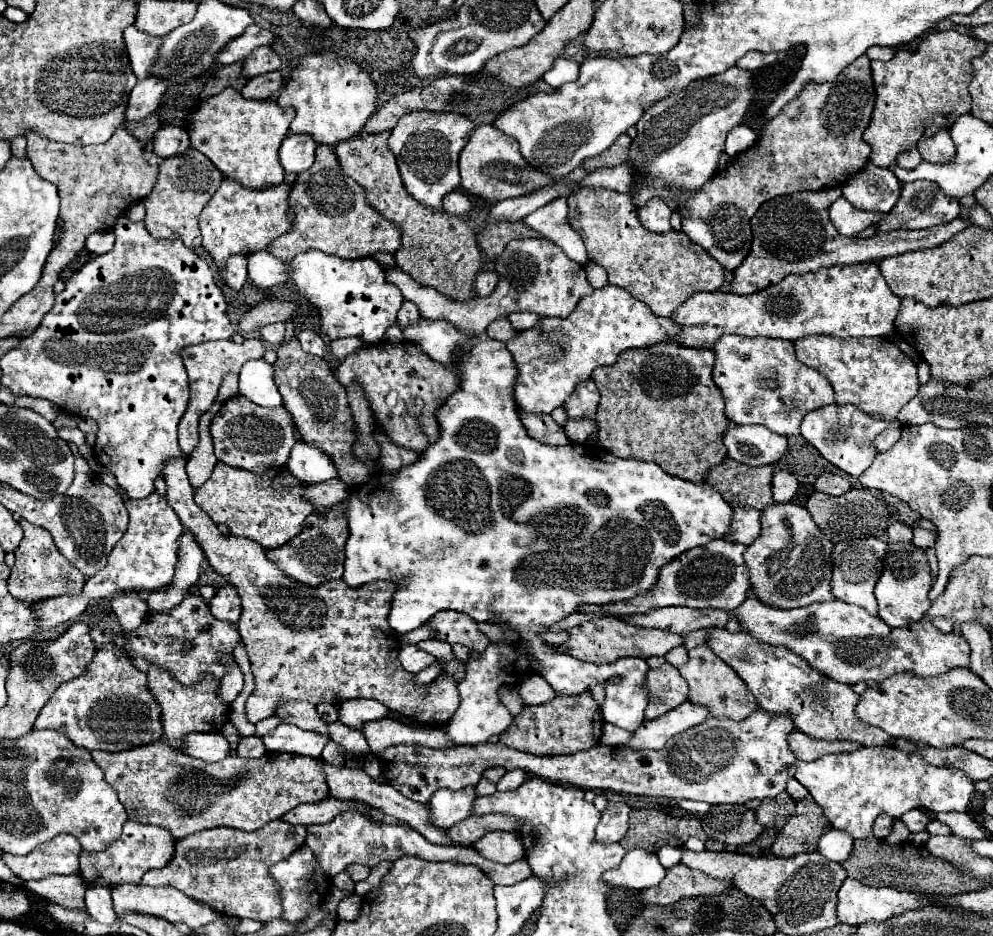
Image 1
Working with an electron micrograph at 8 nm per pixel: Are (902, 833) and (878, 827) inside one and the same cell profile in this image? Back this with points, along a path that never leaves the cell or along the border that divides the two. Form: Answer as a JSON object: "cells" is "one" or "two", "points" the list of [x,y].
{"cells":"two","points":[[885,839],[891,833],[891,830],[893,829],[893,826],[896,824],[896,821],[898,819]]}

